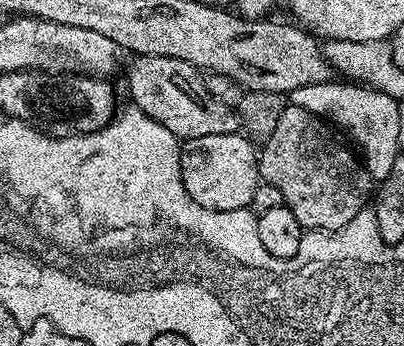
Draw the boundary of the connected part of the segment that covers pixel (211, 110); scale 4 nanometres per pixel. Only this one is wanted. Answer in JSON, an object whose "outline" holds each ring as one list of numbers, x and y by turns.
{"outline":[[137,56,136,61,128,69,128,93,132,96,131,104,141,109,154,123,162,123,166,131,170,131,176,137,189,141,198,139,202,135,226,135,240,129,240,119,236,109,226,107,226,103,218,103,214,95,206,87,201,70,195,69,190,63,182,59,170,59,169,57,142,57]]}

